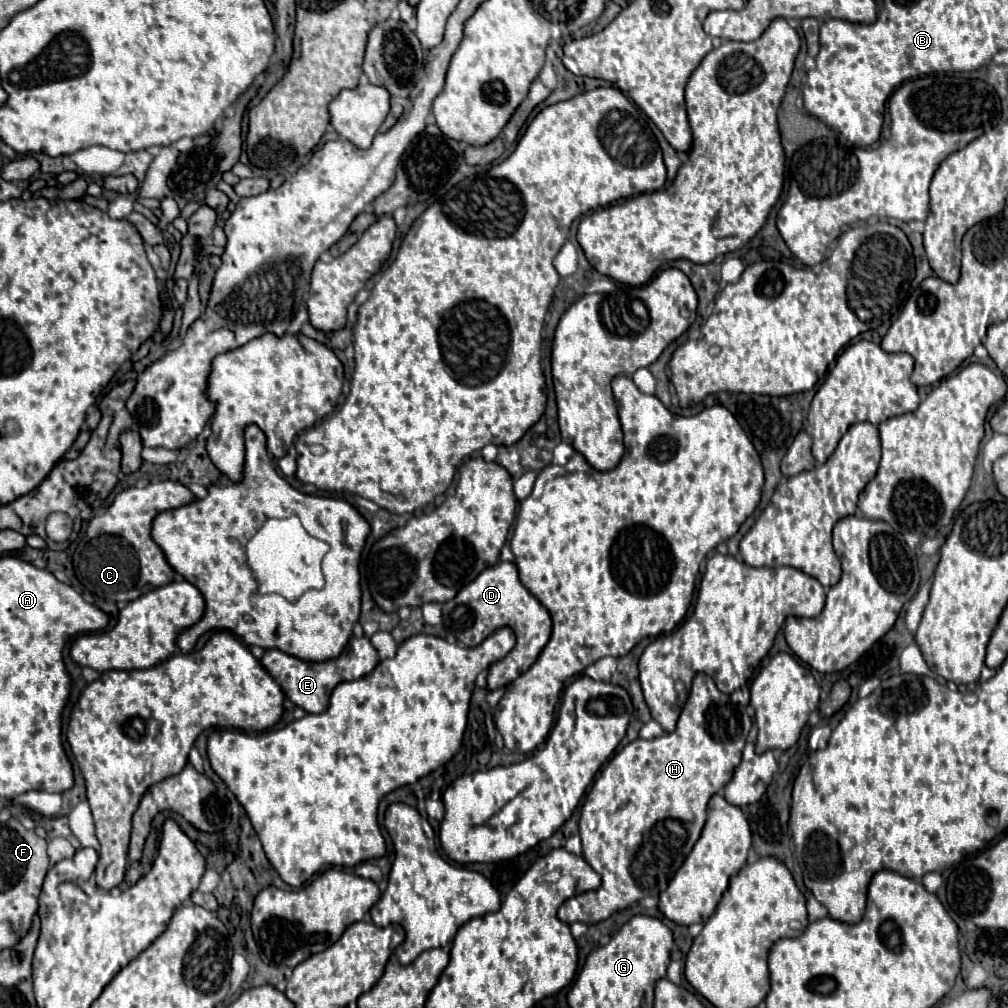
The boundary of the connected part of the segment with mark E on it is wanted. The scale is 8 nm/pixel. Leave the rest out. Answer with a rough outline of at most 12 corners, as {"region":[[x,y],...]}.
{"region":[[366,636],[342,654],[306,662],[266,650],[262,666],[282,692],[310,714],[328,708],[344,680],[380,662]]}

